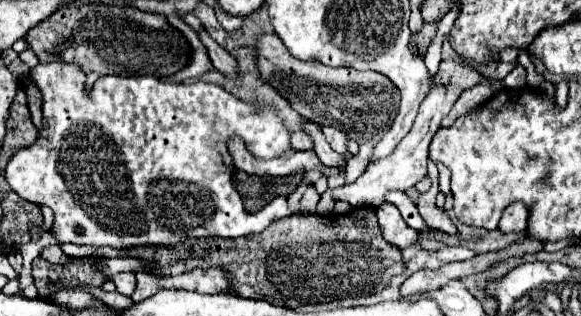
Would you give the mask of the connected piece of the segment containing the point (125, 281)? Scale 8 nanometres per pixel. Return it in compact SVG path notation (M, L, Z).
M121 272L121 274L115 274L111 280L115 282L117 292L127 294L127 296L133 294L133 290L135 290L135 274L133 274L133 272Z

